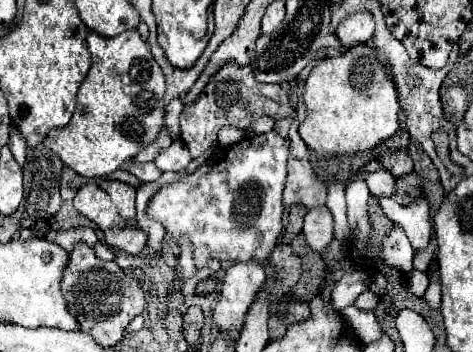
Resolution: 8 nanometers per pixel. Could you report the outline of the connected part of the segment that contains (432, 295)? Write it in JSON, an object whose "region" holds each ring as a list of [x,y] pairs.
{"region":[[[430,282],[426,294],[424,294],[424,300],[428,302],[428,306],[432,310],[438,310],[440,308],[440,284],[438,282]]]}

